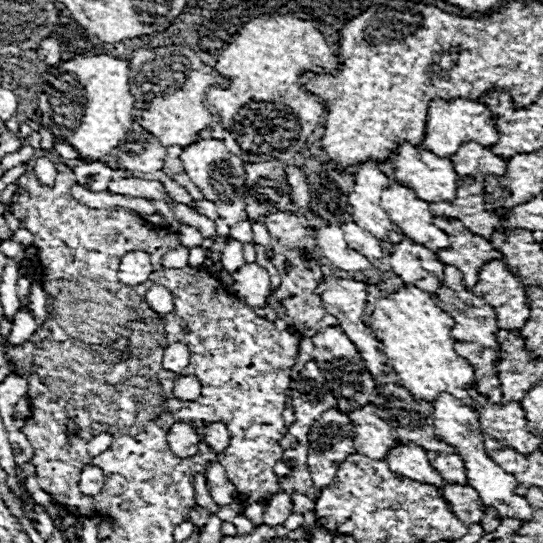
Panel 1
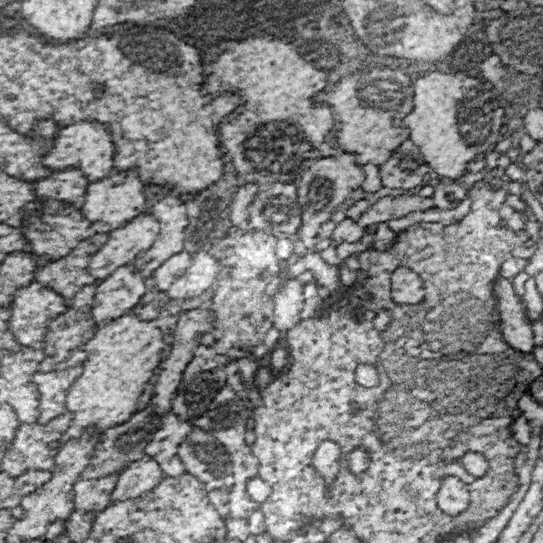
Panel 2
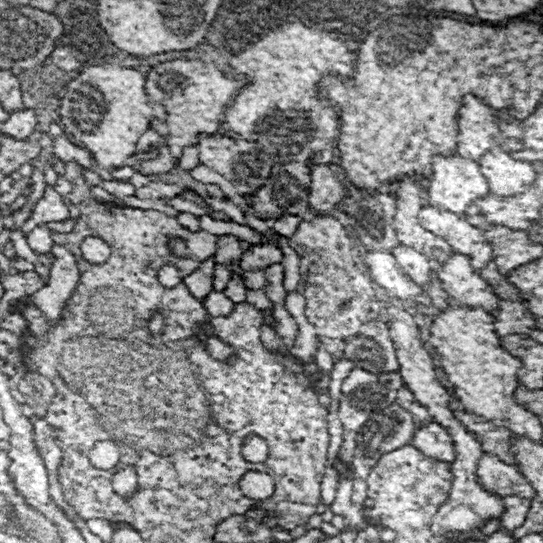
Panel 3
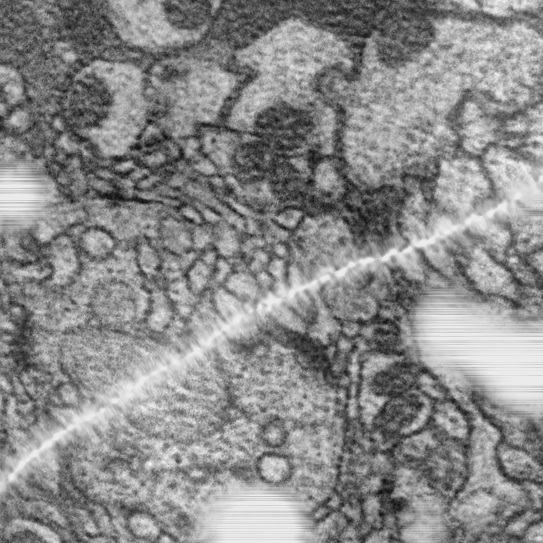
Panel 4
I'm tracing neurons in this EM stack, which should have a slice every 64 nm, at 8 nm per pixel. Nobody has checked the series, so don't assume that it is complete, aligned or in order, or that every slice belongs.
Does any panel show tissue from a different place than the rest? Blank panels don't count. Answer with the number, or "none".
none

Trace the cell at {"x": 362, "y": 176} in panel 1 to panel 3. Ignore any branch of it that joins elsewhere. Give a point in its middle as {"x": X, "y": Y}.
{"x": 408, "y": 232}

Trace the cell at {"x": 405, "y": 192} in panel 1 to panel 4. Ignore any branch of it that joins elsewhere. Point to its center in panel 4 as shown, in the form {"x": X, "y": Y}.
{"x": 496, "y": 237}

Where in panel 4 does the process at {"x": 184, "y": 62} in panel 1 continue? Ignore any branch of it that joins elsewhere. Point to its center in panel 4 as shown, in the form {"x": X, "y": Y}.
{"x": 196, "y": 91}

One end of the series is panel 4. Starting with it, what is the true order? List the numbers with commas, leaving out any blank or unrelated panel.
4, 3, 2, 1

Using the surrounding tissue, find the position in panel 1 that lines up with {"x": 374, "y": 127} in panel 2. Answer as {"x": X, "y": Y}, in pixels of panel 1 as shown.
{"x": 164, "y": 109}

